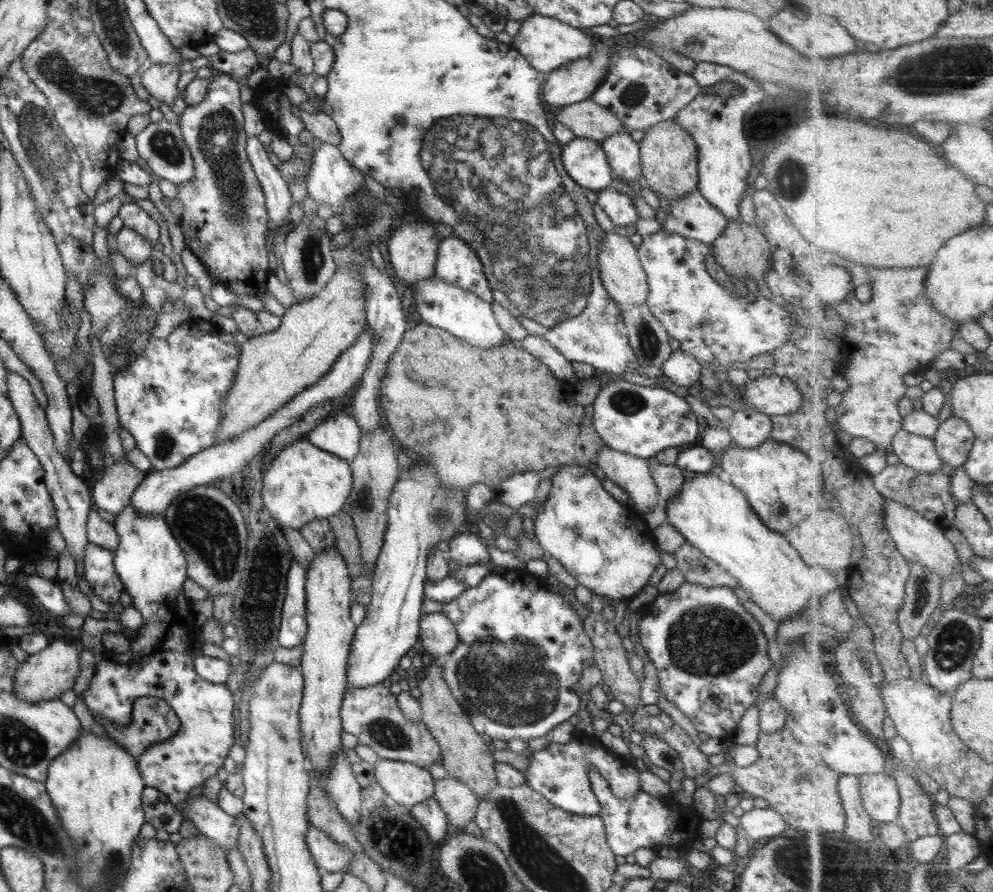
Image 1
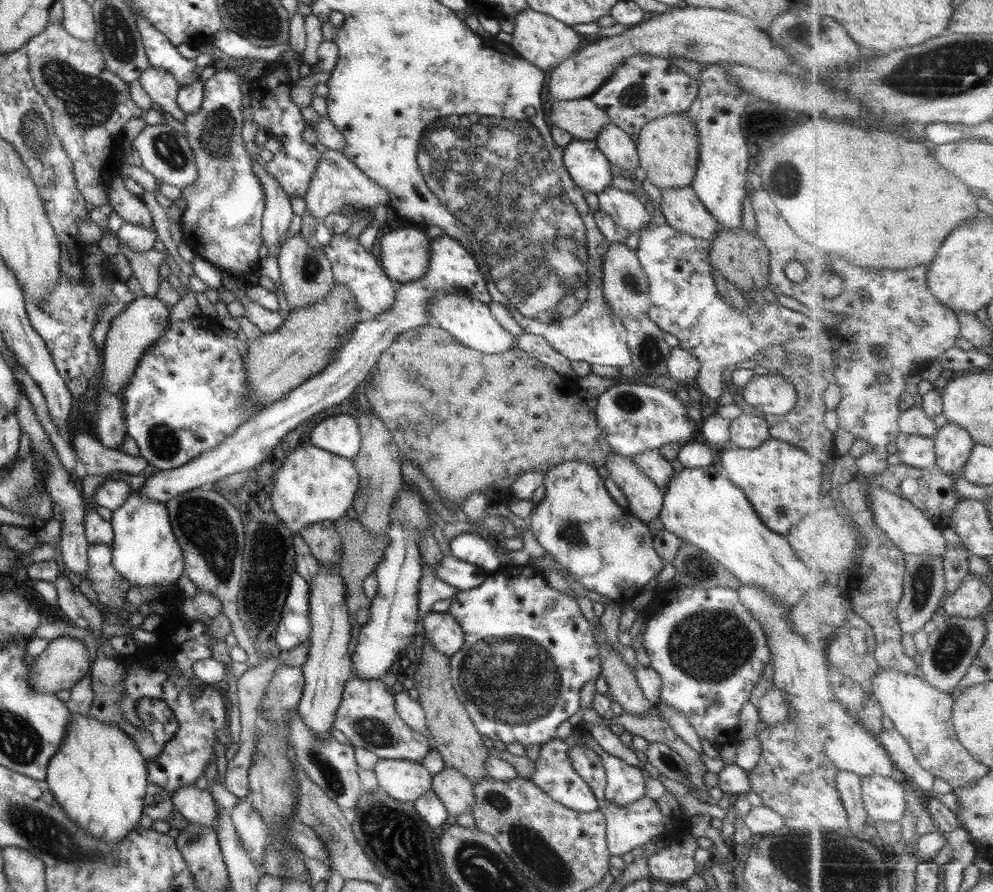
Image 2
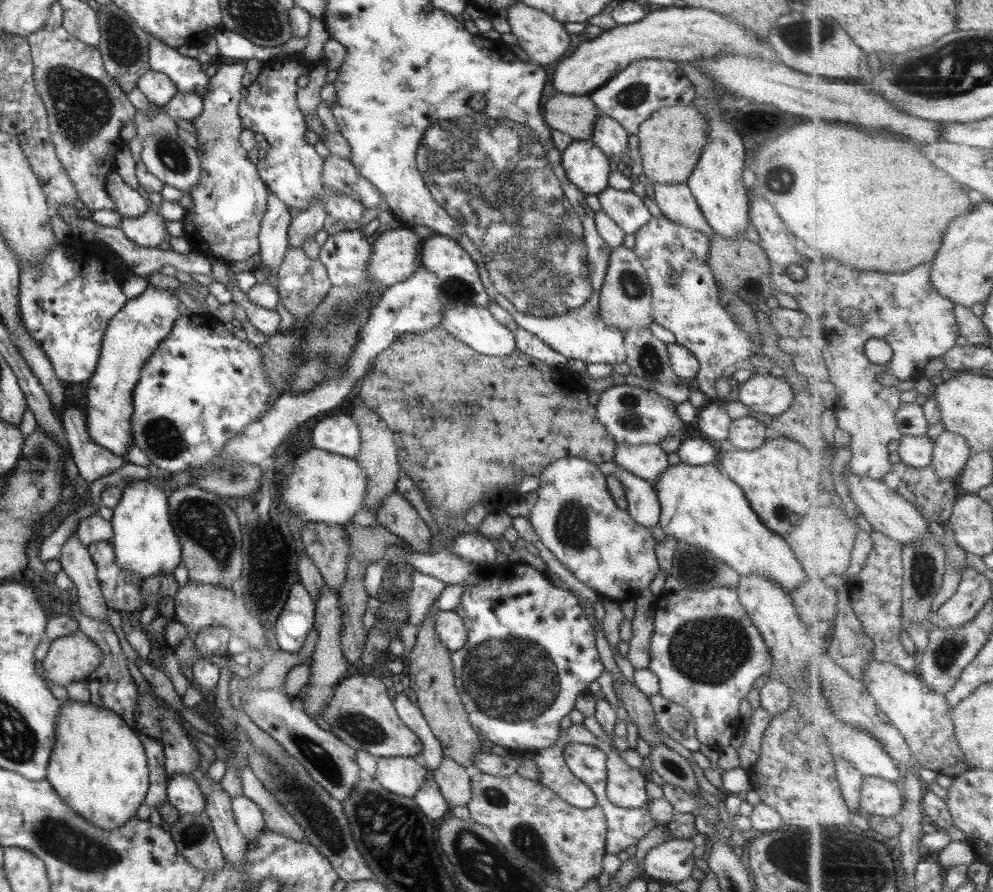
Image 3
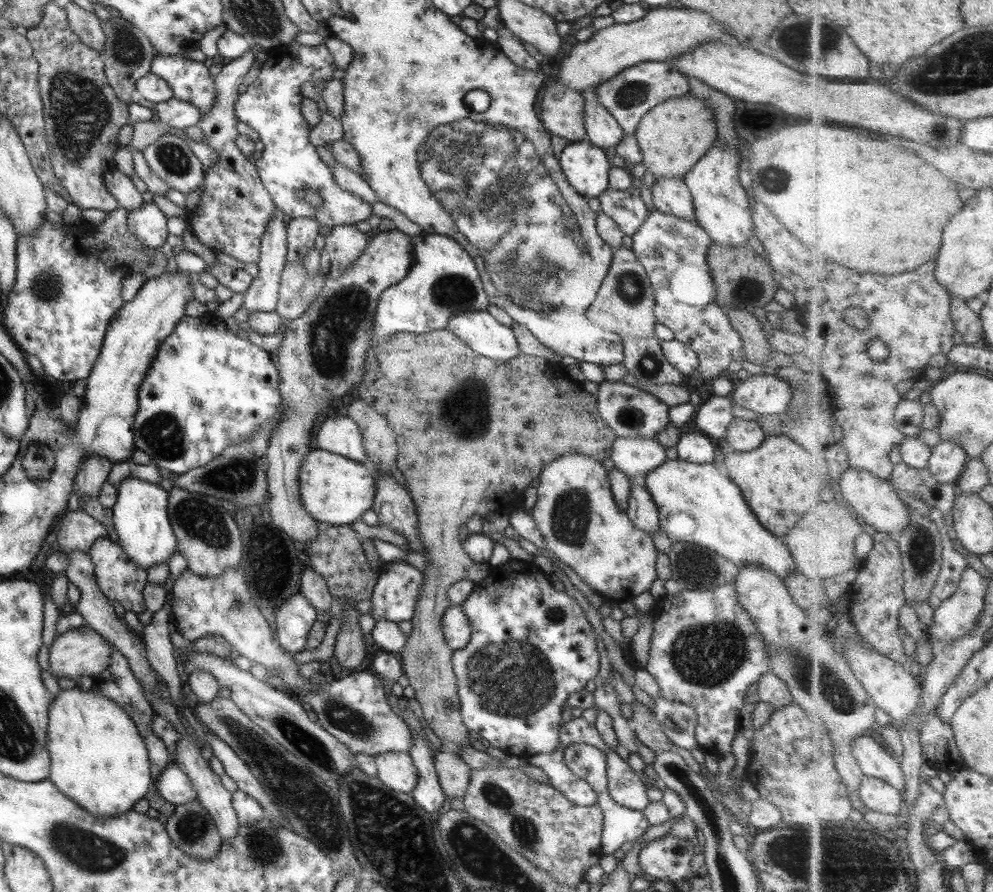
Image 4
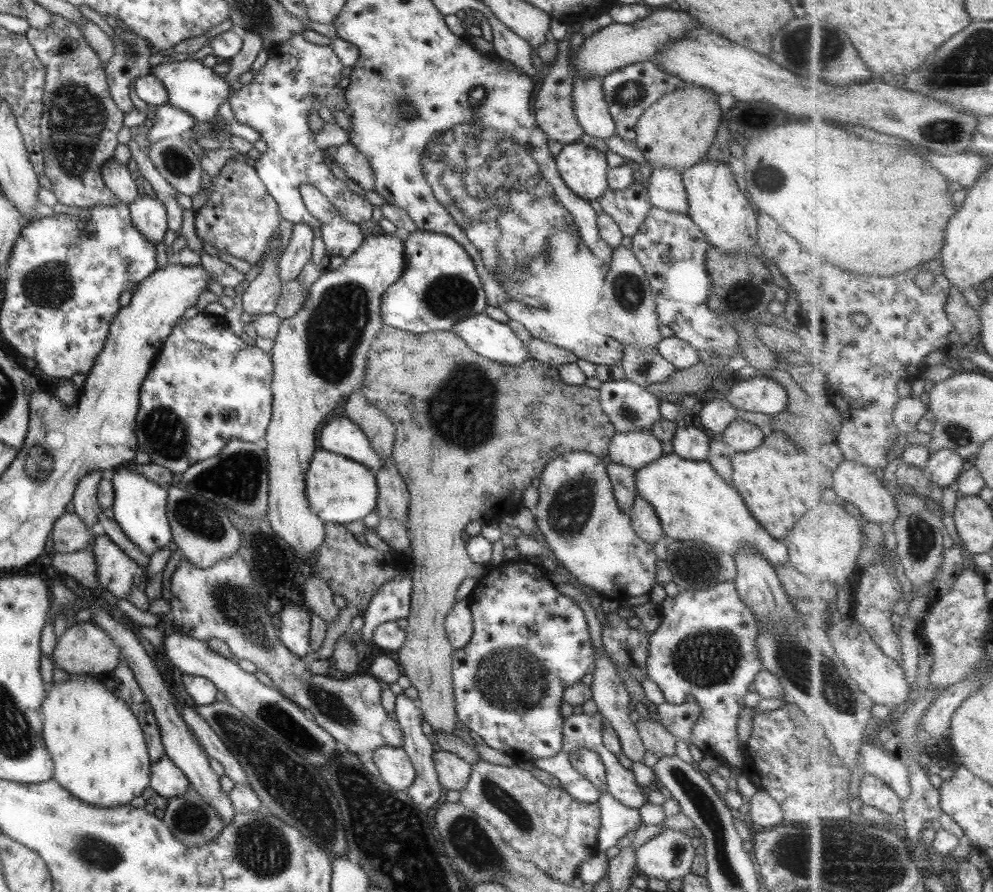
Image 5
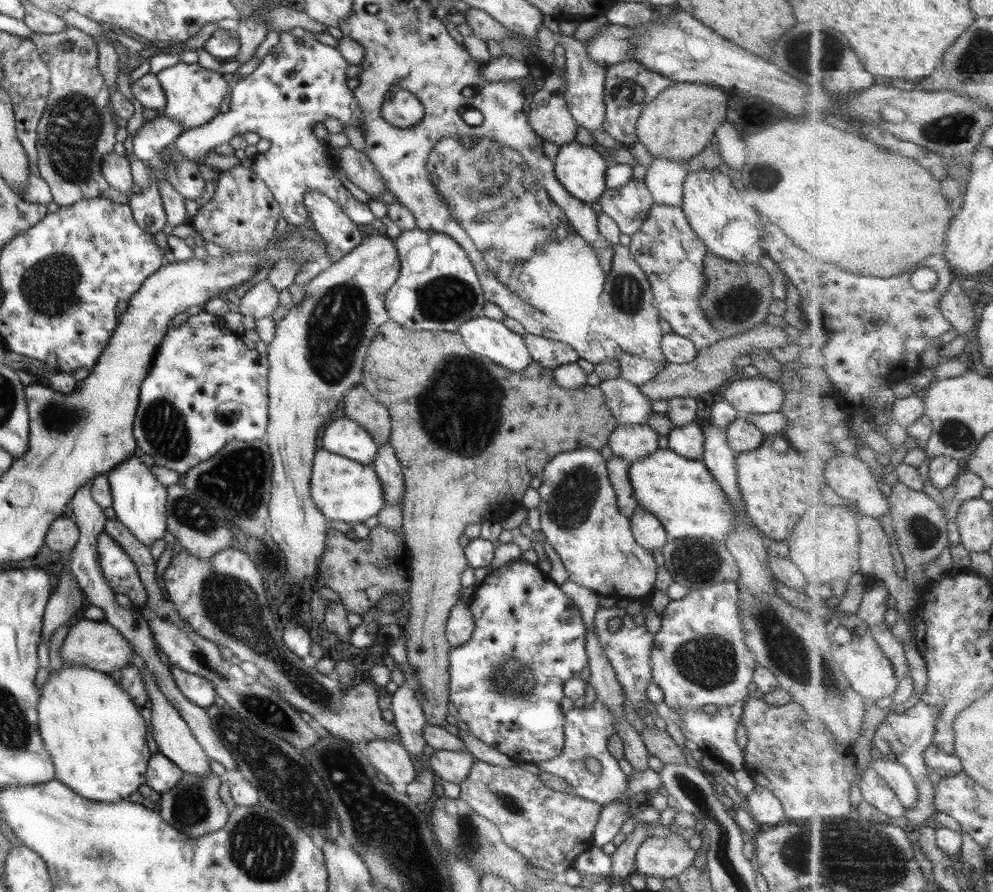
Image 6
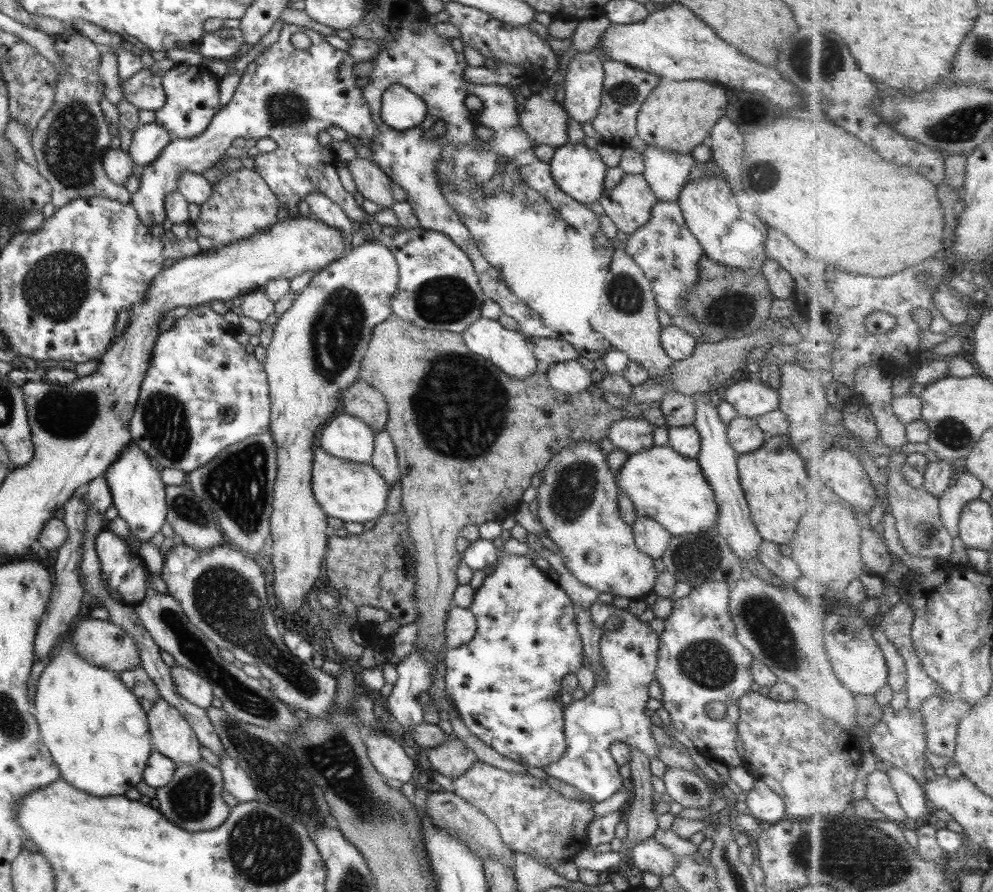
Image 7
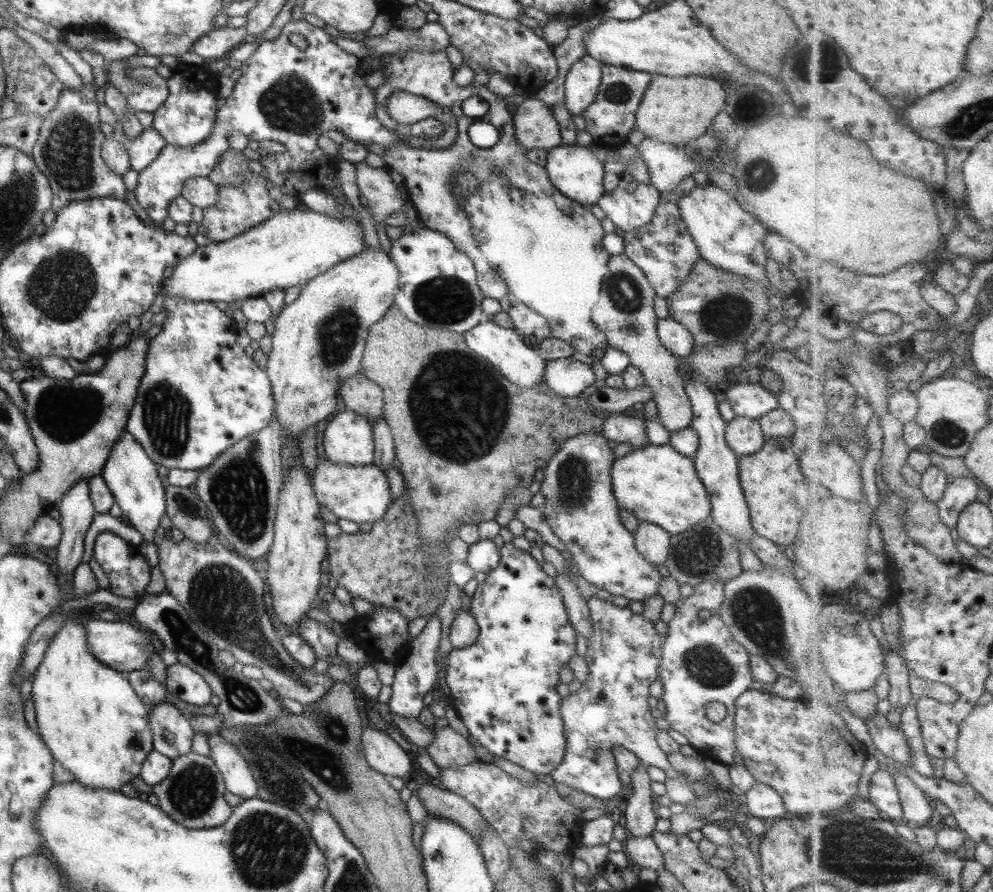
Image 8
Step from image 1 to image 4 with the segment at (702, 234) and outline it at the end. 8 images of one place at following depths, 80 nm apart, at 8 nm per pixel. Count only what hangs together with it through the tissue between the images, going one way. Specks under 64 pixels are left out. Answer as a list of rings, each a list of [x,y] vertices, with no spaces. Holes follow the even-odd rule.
[[[655,177],[650,190],[651,204],[655,210],[696,224],[691,195],[681,177]]]

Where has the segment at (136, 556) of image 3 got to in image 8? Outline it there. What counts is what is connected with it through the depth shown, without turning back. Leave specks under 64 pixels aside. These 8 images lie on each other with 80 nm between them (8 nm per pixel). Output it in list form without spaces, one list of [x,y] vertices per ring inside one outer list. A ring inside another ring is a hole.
[[[125,431],[114,441],[99,473],[121,510],[121,519],[142,536],[143,542],[149,544],[156,543],[155,530],[165,510],[165,484],[155,469],[156,464],[145,454],[143,447]]]

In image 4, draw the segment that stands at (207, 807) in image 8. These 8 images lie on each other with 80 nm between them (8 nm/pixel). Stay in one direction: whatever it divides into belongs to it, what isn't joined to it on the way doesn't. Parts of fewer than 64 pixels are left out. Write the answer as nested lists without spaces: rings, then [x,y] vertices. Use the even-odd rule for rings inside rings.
[[[193,800],[189,804],[181,804],[175,806],[171,816],[166,818],[163,829],[166,831],[168,838],[171,840],[175,848],[181,849],[185,855],[190,857],[197,857],[198,859],[210,859],[216,854],[221,838],[217,834],[217,828],[213,824],[213,819],[201,807],[198,800]]]

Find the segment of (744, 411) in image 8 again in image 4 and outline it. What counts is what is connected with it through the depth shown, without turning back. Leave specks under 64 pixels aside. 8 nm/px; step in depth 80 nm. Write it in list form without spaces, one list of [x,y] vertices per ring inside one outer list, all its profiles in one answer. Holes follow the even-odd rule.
[[[749,374],[731,391],[729,397],[735,406],[757,414],[777,414],[782,417],[787,411],[792,392],[788,383],[777,376]]]

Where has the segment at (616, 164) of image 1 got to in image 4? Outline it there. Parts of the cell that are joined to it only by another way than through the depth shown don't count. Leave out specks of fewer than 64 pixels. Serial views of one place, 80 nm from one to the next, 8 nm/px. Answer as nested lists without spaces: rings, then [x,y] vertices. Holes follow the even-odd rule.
[[[596,87],[581,90],[584,136],[600,149],[613,148],[624,135],[608,110],[598,103]]]

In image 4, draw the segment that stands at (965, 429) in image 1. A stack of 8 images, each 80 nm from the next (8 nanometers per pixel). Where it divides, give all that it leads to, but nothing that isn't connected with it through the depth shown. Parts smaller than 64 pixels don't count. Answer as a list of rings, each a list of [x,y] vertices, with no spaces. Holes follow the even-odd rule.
[[[941,440],[932,449],[928,467],[939,482],[957,483],[966,469],[968,458],[968,454],[960,444]]]

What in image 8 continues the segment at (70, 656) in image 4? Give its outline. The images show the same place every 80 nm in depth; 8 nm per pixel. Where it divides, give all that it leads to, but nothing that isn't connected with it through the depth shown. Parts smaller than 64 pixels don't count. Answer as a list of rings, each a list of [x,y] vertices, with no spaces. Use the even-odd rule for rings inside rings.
[[[103,619],[89,620],[84,627],[88,649],[104,665],[122,673],[146,669],[148,658],[154,651],[145,630],[127,622],[121,622],[119,620],[105,621]]]

